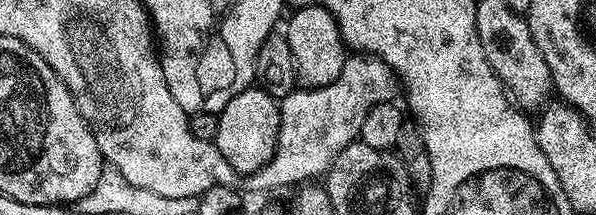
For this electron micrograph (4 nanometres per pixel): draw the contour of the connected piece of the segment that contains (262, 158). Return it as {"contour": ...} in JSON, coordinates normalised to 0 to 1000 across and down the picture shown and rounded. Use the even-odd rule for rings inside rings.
{"contour":[[[423,400],[398,437],[366,526],[367,581],[357,665],[364,698],[391,772],[396,809],[419,809],[438,791],[458,735],[468,656],[471,484],[455,451],[438,400]]]}

